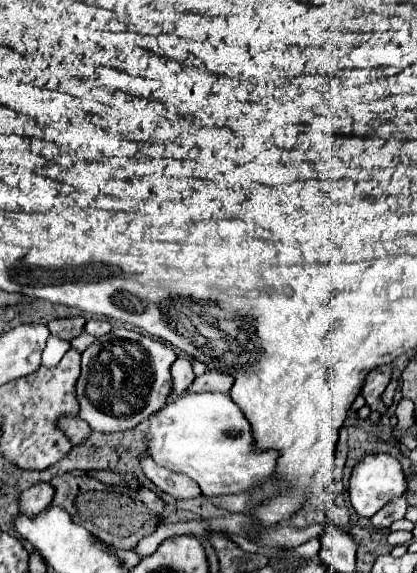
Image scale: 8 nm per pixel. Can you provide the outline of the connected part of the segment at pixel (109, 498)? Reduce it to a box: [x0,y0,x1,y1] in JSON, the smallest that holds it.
[49,473,163,549]

